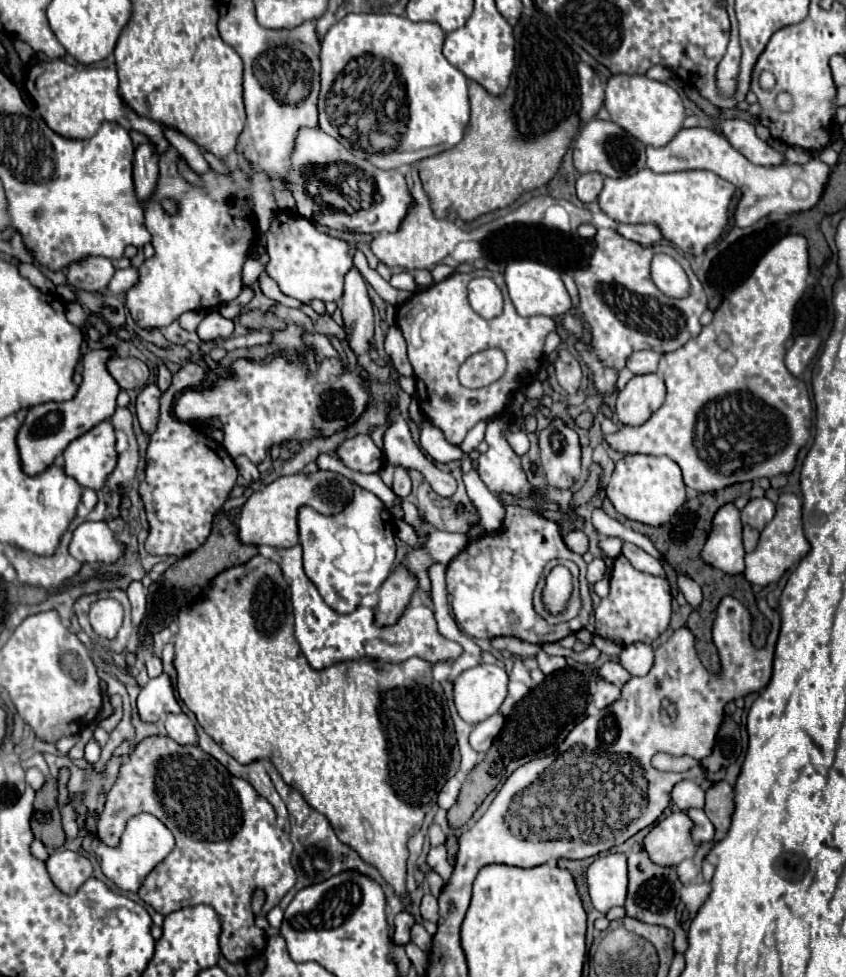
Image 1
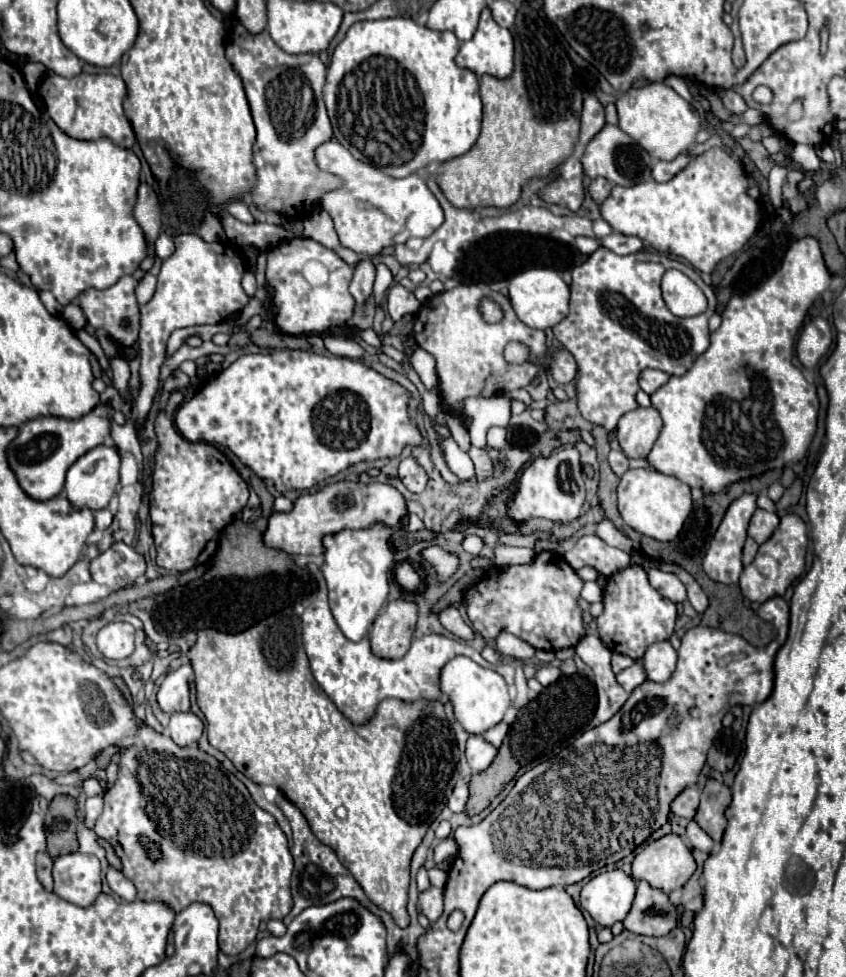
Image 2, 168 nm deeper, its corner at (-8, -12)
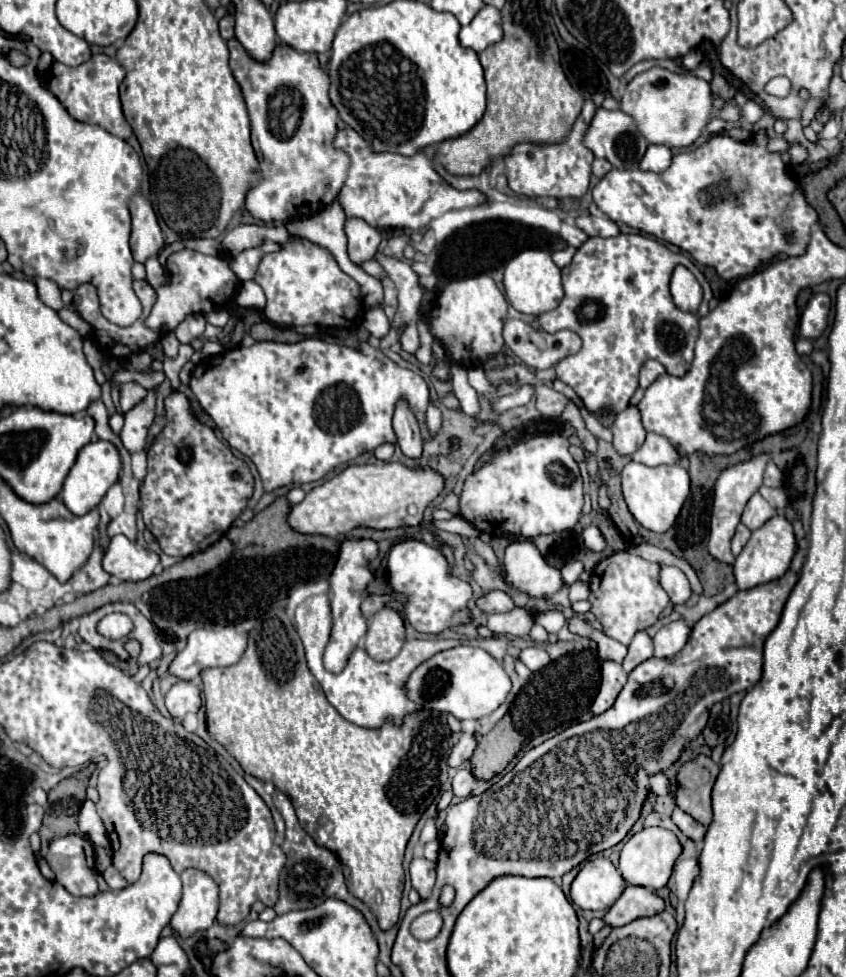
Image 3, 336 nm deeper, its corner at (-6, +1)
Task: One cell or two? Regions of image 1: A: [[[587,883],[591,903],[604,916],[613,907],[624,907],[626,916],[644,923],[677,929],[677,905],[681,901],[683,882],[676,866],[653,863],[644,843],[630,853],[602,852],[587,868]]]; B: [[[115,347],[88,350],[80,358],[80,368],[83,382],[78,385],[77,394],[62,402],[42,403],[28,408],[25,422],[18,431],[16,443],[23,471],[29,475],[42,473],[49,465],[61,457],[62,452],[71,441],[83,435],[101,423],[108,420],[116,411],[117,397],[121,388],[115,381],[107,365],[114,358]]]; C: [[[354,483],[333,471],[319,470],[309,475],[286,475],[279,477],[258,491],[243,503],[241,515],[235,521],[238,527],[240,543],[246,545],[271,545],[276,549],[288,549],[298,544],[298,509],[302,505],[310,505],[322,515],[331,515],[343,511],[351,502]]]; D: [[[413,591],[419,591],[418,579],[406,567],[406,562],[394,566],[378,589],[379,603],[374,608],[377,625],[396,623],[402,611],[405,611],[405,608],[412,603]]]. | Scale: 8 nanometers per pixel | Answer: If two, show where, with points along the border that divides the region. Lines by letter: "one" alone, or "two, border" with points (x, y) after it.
A: two, border (628, 855), (627, 892), (624, 906)
B: one
C: one
D: one

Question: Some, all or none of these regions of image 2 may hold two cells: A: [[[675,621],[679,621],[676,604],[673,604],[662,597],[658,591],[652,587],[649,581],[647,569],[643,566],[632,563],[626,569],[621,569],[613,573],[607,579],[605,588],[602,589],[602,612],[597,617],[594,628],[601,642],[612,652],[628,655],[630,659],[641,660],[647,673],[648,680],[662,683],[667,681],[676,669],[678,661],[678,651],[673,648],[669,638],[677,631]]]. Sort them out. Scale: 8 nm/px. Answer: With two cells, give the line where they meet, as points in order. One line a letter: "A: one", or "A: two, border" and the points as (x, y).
A: two, border (668, 640), (653, 642), (639, 659)

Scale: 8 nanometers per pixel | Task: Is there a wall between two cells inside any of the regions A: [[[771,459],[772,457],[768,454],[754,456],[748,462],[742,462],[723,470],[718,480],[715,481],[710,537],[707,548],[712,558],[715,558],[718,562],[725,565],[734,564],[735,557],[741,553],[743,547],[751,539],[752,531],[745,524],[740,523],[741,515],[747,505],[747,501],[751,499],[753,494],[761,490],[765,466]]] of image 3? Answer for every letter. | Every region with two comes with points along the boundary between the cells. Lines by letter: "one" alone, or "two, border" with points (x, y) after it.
A: two, border (739, 522), (730, 542), (731, 552), (735, 556)

